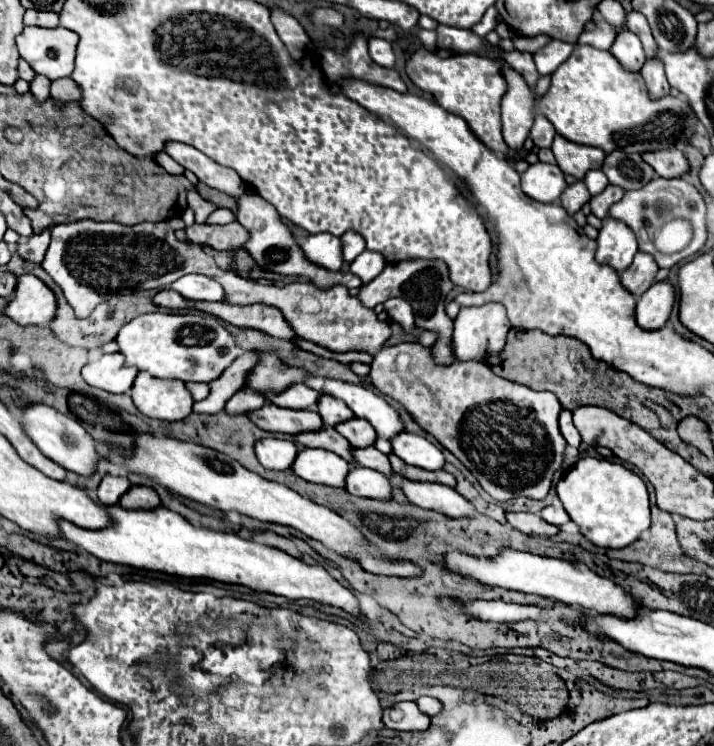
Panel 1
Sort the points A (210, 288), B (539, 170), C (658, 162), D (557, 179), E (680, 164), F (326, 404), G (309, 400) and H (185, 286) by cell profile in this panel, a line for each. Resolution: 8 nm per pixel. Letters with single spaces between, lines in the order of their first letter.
A H
B D
C E
F
G

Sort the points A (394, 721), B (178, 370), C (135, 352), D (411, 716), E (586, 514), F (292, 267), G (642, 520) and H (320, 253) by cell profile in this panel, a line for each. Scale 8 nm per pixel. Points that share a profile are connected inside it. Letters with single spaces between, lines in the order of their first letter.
A D
B C
E G
F
H

